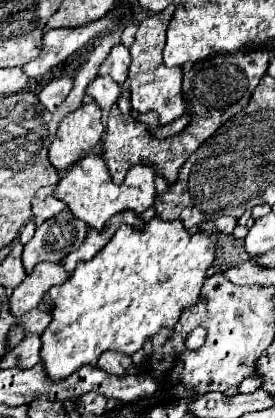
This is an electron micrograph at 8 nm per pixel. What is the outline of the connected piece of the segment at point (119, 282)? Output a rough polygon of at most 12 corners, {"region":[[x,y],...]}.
{"region":[[123,225],[49,289],[55,381],[195,305],[215,239]]}

